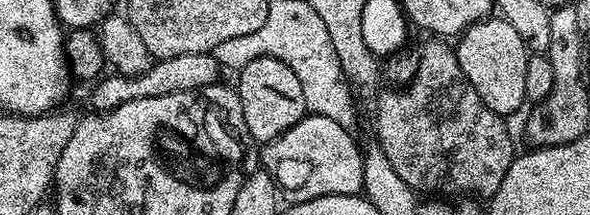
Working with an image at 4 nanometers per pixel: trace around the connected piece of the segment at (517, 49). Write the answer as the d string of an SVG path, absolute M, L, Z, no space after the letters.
M490 18L473 25L461 33L455 44L455 51L459 70L463 70L467 82L475 86L475 94L483 98L483 106L487 106L487 110L502 118L509 118L512 112L520 110L521 104L526 103L523 77L527 75L527 62L531 53L511 22Z

